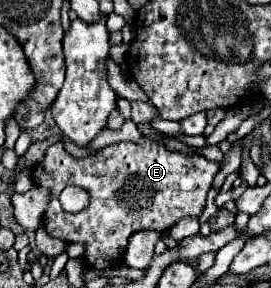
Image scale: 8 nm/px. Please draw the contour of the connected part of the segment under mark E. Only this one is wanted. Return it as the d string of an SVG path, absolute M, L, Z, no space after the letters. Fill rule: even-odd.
M142 137L138 143L114 143L90 157L76 159L72 157L62 143L54 143L48 147L46 157L32 169L32 181L40 187L48 187L52 191L52 199L44 213L44 227L52 237L60 237L66 243L84 243L84 263L92 269L106 269L106 267L120 267L124 265L124 251L132 233L142 229L170 229L182 217L198 217L206 205L206 195L212 187L214 175L220 171L216 161L208 161L202 155L186 155L182 151L168 151L162 141L154 141L150 137ZM76 185L90 193L90 203L86 209L78 213L66 213L60 203L58 195L64 187Z

